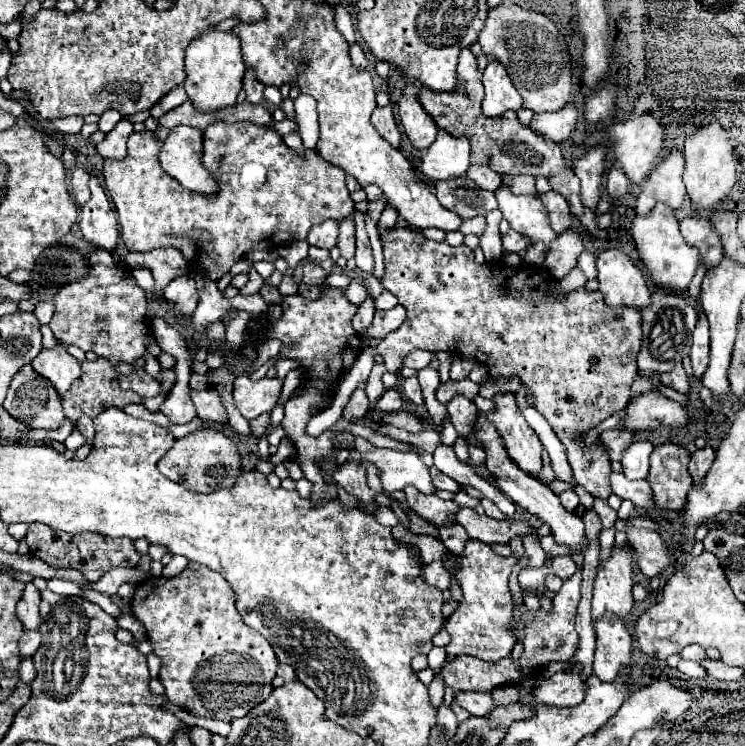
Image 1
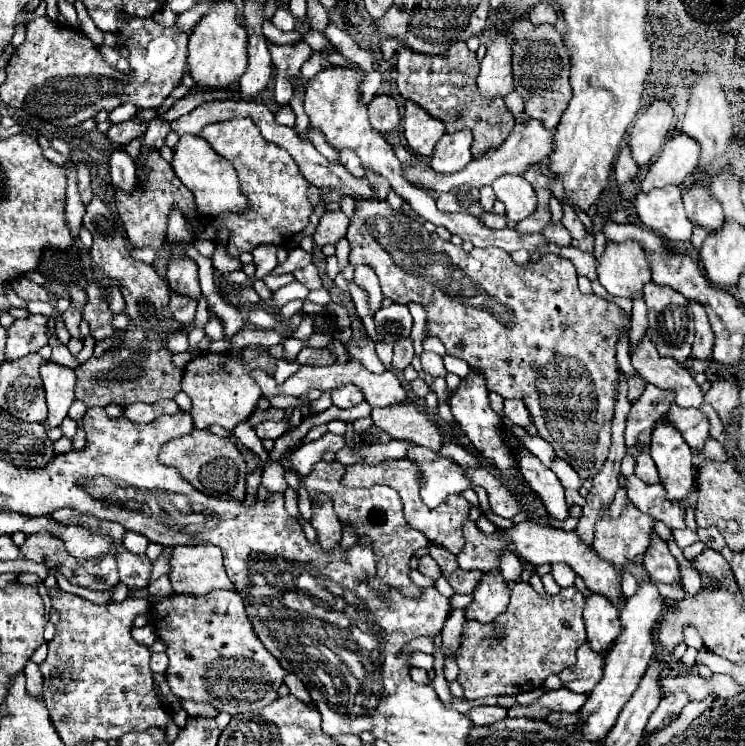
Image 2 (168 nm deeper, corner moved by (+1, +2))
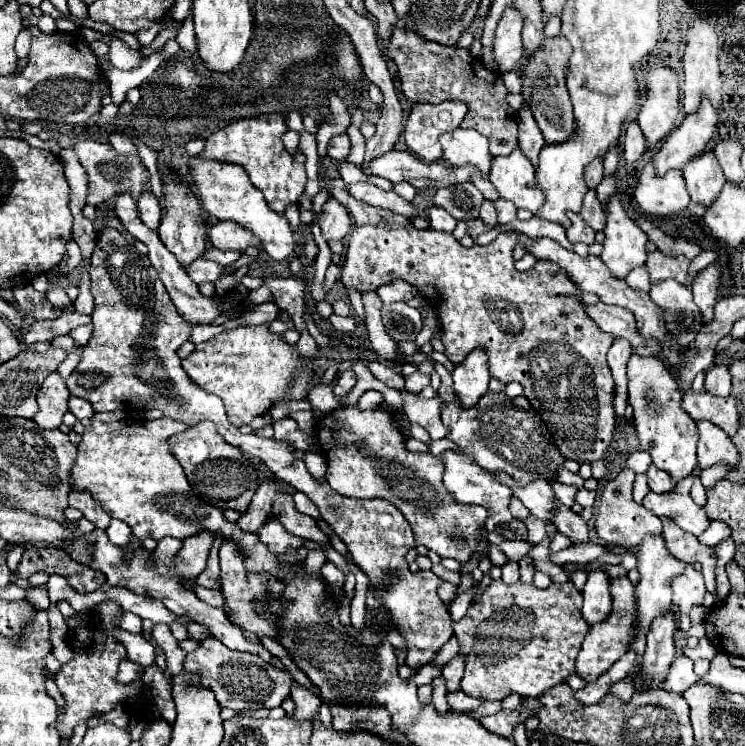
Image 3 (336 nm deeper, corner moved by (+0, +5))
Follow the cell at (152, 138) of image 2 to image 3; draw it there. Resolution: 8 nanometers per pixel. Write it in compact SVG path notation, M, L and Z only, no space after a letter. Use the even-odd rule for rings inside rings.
M143 193L141 199L137 201L137 207L139 207L139 217L141 217L141 221L145 221L145 225L149 225L149 229L157 231L159 221L161 221L159 201L157 201L151 193Z

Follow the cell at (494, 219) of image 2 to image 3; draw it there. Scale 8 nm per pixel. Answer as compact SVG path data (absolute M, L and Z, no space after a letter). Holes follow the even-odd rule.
M497 199L493 205L495 205L497 213L499 213L499 225L505 225L505 223L509 223L509 221L513 221L517 217L517 207L511 201Z

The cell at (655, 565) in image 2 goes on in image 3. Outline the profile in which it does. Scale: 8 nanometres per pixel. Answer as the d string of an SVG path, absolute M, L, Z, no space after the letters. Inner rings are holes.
M691 565L685 569L683 575L677 577L677 581L671 583L671 587L673 587L673 605L677 605L681 613L689 615L693 607L703 605L705 599L703 575L695 571Z

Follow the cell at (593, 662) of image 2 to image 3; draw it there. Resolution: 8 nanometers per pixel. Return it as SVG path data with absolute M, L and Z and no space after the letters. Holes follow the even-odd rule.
M629 577L611 579L613 609L605 621L591 625L589 633L583 639L583 647L577 655L577 675L583 681L595 681L605 669L609 669L621 655L629 651L629 637L633 637L633 617L637 617L637 609L633 605L633 589L635 585L629 581Z

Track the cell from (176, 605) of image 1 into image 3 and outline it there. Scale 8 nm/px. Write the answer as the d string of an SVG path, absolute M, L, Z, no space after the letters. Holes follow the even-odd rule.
M217 639L201 641L201 647L187 655L185 669L197 671L201 675L201 685L213 689L219 705L233 711L281 707L281 703L291 697L293 691L293 681L285 671L261 661L257 655L231 651Z

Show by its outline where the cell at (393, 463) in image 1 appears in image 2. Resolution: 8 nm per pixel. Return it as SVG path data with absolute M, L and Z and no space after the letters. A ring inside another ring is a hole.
M410 446L406 458L420 468L420 496L430 508L436 508L448 494L458 494L464 488L472 488L472 482L464 478L464 470L450 458L442 458L424 446Z

